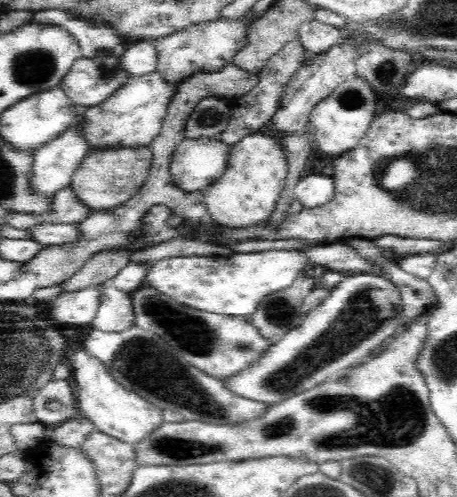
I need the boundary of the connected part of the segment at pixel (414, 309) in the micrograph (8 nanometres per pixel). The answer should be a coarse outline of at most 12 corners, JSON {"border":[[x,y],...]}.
{"border":[[363,236],[337,240],[357,251],[373,274],[394,285],[404,318],[429,312],[433,286],[411,277]]}

